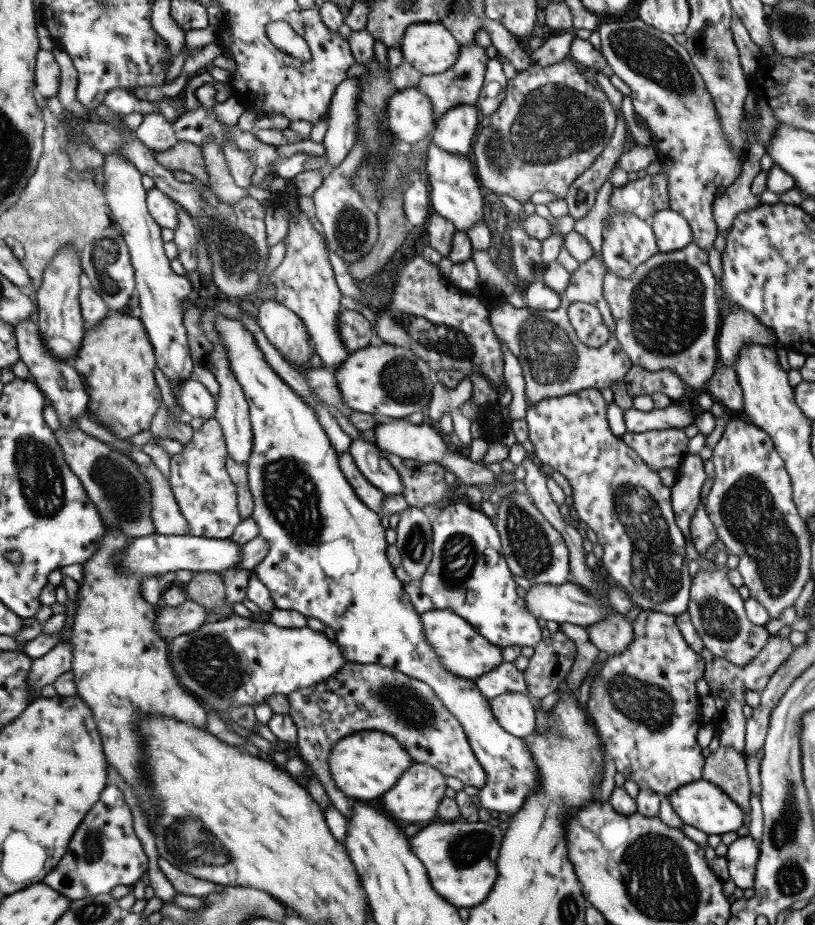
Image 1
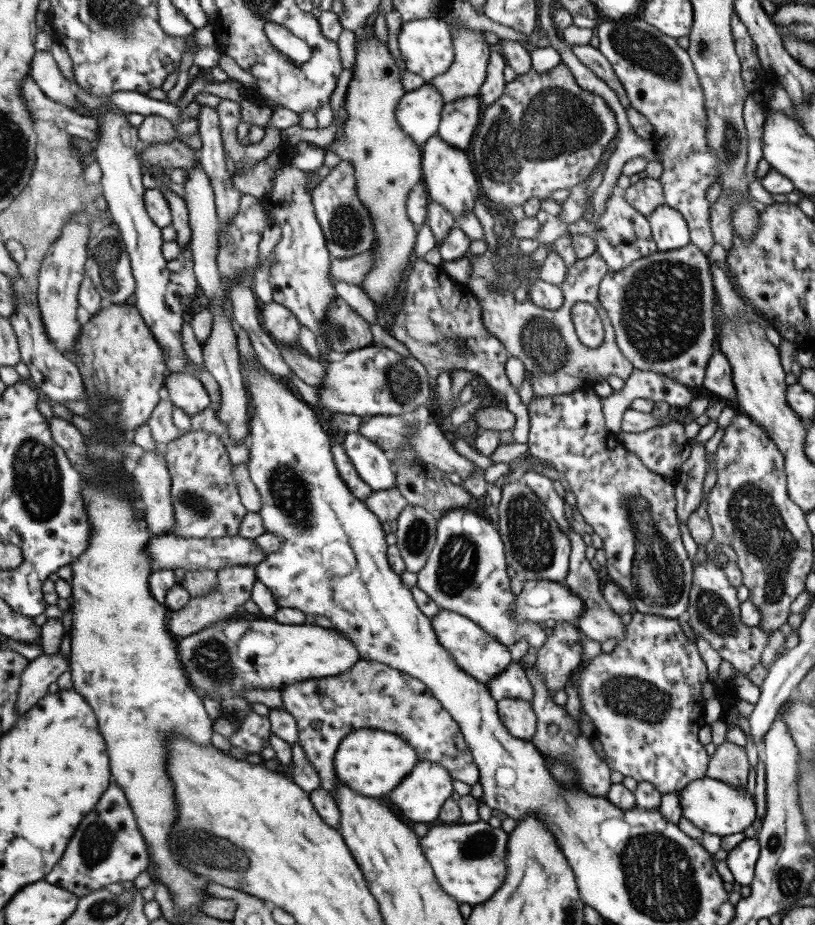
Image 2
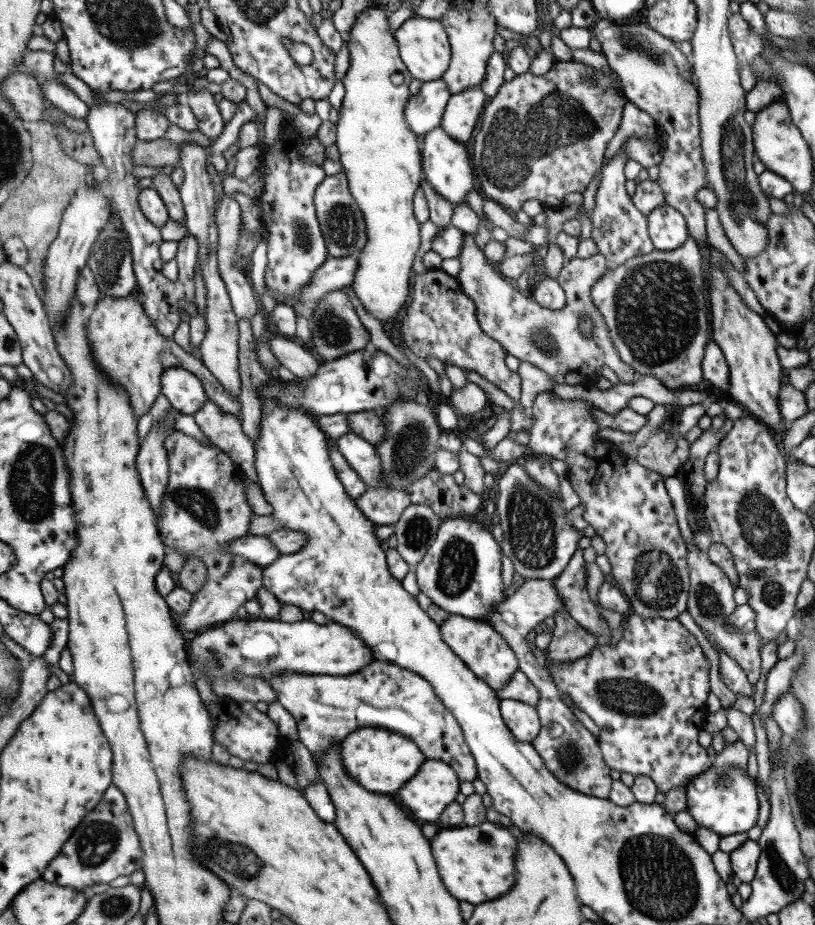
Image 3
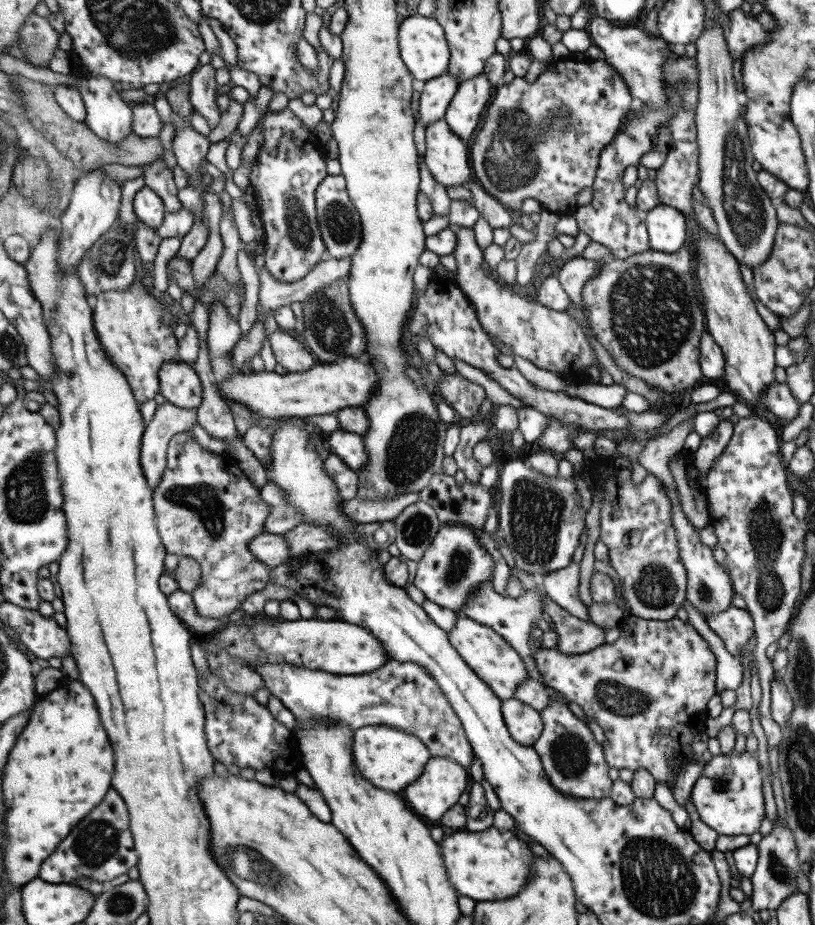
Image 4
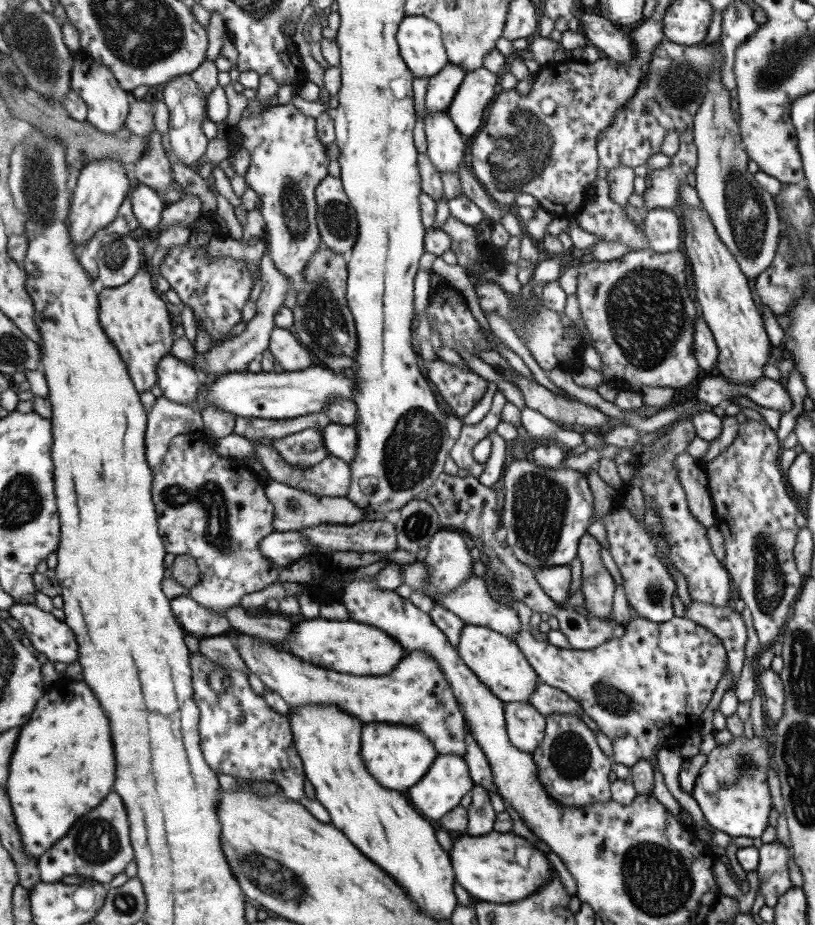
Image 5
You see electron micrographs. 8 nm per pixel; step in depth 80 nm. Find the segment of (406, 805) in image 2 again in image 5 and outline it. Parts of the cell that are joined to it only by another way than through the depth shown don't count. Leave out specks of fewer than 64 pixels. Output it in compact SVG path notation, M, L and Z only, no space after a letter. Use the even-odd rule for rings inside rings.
M438 754L436 760L430 766L429 772L425 774L417 785L407 790L411 802L415 803L417 809L422 810L427 818L438 822L439 818L444 817L451 809L459 805L459 800L469 792L474 786L474 781L470 777L469 767L466 765L465 758L456 754Z

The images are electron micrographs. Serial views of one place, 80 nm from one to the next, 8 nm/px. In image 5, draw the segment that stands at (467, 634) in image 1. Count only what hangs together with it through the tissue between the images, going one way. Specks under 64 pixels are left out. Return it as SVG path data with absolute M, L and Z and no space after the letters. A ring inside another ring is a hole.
M463 624L455 648L462 661L501 702L528 702L530 694L536 689L538 676L509 637L483 626Z

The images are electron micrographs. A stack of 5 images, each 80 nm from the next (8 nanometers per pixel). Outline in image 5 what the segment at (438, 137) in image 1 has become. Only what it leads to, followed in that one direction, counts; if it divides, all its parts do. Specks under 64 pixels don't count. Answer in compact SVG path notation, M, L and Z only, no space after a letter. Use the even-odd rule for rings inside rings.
M482 66L468 72L458 86L457 96L451 101L446 113L464 137L470 138L480 129L483 110L495 97L495 84L497 75Z

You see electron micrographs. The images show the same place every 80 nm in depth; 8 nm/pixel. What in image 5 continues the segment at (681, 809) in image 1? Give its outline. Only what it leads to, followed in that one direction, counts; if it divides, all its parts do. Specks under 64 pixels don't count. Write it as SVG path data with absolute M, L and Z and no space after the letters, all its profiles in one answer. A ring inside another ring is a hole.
M764 733L763 737L752 735L751 738L741 735L733 737L726 745L716 743L716 747L705 755L705 762L695 778L690 795L698 804L709 827L721 831L729 837L760 838L768 825L767 818L771 806L769 789L767 789L767 781L765 781L767 780L767 768L772 767L769 745L770 739L767 733Z

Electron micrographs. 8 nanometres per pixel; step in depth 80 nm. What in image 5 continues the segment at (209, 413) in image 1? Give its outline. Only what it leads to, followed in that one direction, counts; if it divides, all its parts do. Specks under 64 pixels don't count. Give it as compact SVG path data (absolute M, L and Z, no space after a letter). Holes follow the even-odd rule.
M171 354L160 362L158 376L159 388L171 402L192 406L199 400L203 379L189 362Z

